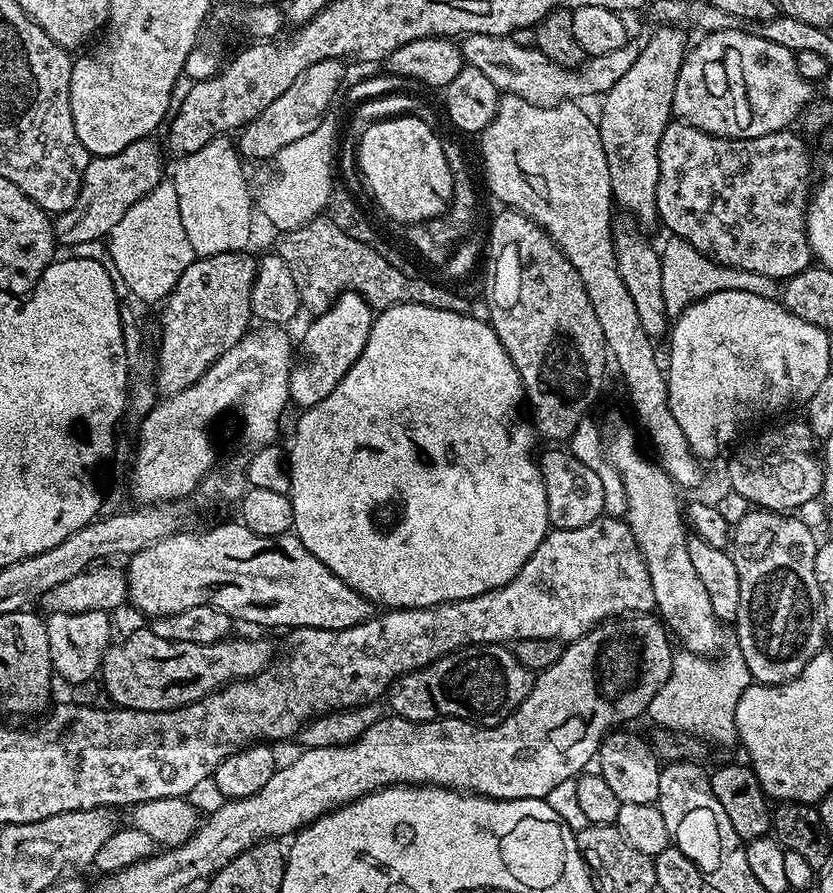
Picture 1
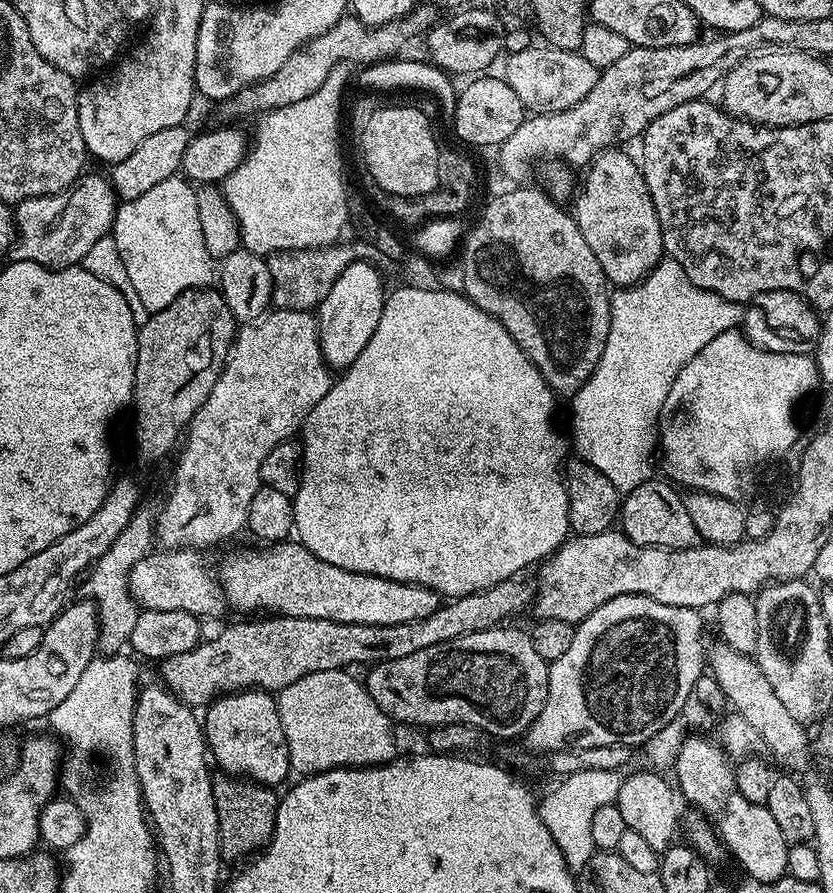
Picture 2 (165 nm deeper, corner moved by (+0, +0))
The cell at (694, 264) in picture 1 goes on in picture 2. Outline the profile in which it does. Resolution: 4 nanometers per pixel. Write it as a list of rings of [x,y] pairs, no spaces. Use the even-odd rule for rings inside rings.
[[[667,258],[660,259],[639,284],[624,286],[613,291],[610,299],[612,301],[612,317],[610,318],[610,330],[606,338],[606,346],[602,350],[602,358],[598,362],[592,377],[576,391],[576,395],[570,400],[570,404],[572,404],[572,440],[570,436],[570,444],[579,459],[590,462],[590,466],[594,466],[594,470],[602,470],[602,474],[606,474],[606,478],[610,478],[610,482],[614,482],[614,486],[621,494],[627,494],[645,484],[647,480],[653,479],[652,451],[657,451],[658,448],[660,411],[666,402],[666,394],[670,394],[670,386],[674,386],[674,378],[678,378],[682,366],[686,366],[686,362],[690,362],[690,358],[694,358],[694,354],[698,354],[698,350],[702,350],[702,346],[706,346],[706,342],[712,342],[722,332],[735,329],[743,321],[745,305],[722,298],[710,290],[702,290],[698,286],[694,286],[690,282],[690,278],[686,278],[682,266],[678,266],[678,262]]]

